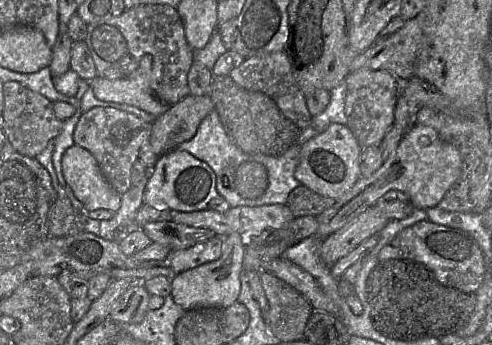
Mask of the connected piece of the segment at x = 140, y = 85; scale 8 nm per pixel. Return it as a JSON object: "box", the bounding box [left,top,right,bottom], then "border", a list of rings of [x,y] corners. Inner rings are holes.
{"box":[89,55,169,117],"border":[[[144,55],[138,68],[123,79],[110,80],[96,76],[89,81],[98,100],[135,106],[155,117],[162,115],[169,106],[161,102],[150,87],[152,56]]]}

